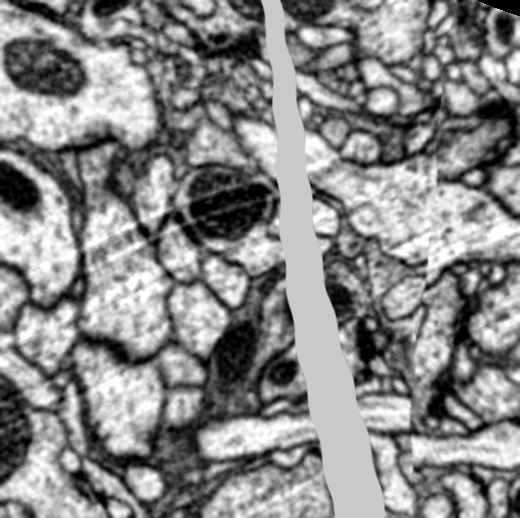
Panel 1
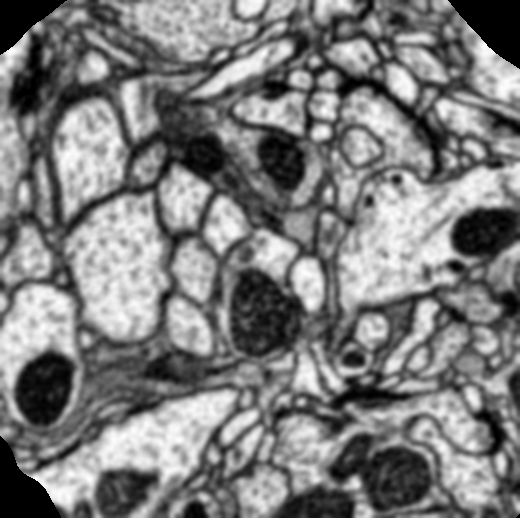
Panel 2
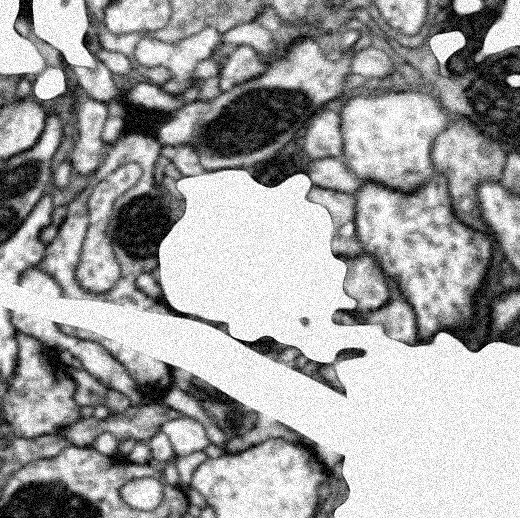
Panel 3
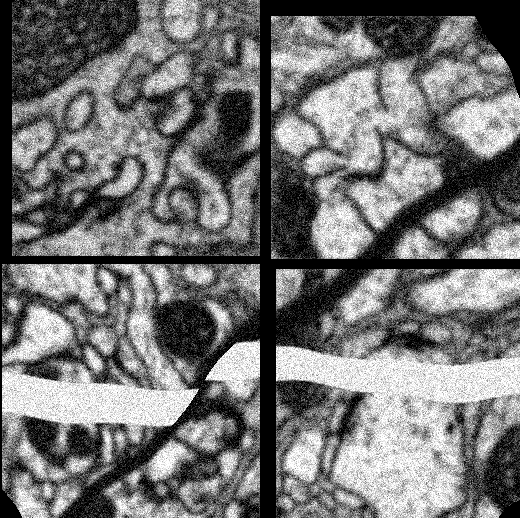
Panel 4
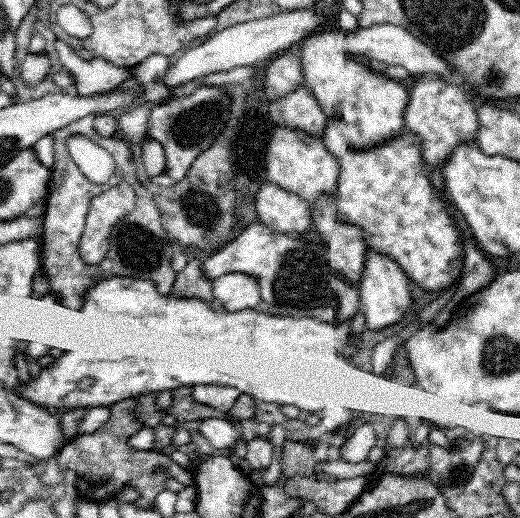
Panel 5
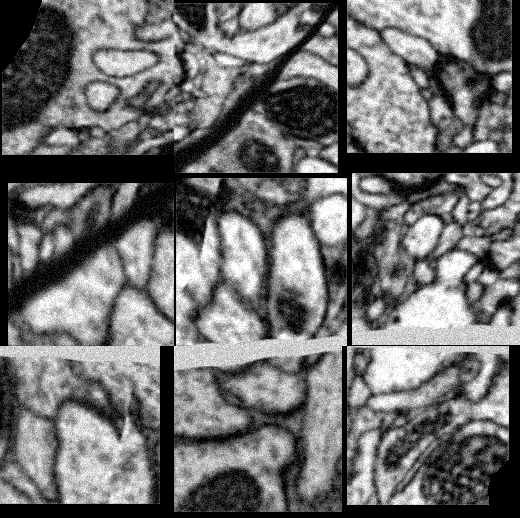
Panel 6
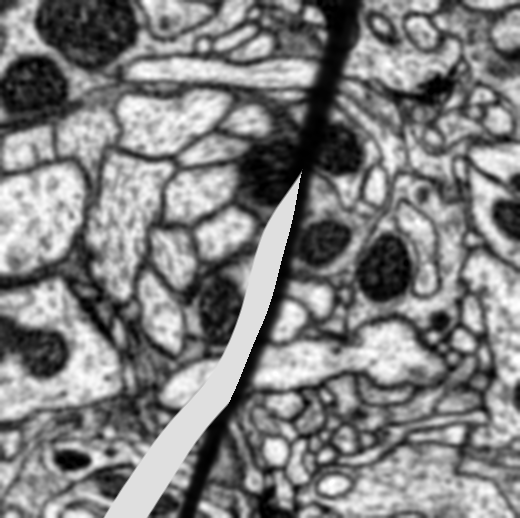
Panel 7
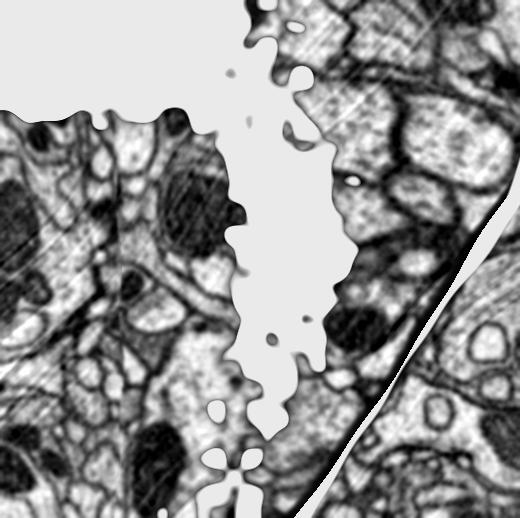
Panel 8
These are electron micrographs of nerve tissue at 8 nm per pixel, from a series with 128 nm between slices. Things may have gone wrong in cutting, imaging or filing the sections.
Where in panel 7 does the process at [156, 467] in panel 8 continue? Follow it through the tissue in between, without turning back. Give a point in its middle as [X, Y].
[389, 350]

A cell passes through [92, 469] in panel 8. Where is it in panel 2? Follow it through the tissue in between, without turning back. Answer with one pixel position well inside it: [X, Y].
[501, 278]

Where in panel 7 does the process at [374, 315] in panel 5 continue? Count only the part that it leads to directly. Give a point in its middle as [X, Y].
[163, 320]

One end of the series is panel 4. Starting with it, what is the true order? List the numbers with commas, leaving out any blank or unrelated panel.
4, 3, 6, 7, 5, 1, 2, 8

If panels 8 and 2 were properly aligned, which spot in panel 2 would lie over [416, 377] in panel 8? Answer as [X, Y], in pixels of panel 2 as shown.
[306, 44]

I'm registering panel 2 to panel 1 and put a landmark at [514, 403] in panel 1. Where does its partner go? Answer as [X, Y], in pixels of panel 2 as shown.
[434, 57]

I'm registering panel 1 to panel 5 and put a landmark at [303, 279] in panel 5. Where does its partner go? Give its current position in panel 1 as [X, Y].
[226, 200]

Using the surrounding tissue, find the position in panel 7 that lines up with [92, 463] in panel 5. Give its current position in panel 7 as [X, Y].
[418, 466]

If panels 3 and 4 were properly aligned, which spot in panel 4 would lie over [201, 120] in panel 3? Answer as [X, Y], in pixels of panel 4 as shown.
[170, 179]

